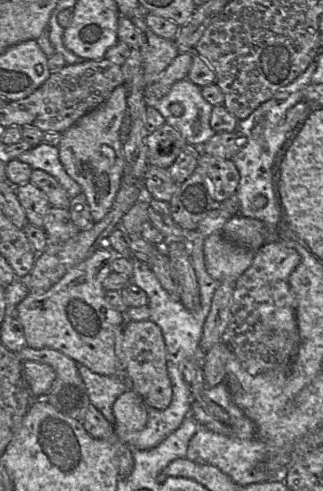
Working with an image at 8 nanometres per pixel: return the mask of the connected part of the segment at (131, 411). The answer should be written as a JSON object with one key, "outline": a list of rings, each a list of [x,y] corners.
{"outline":[[[128,390],[114,402],[113,414],[115,417],[113,428],[116,436],[123,443],[128,443],[146,426],[148,407],[136,392]]]}

